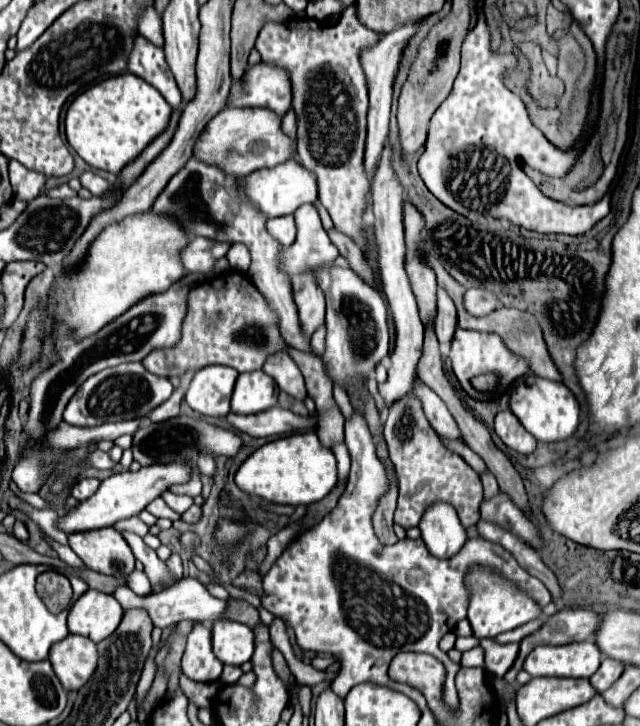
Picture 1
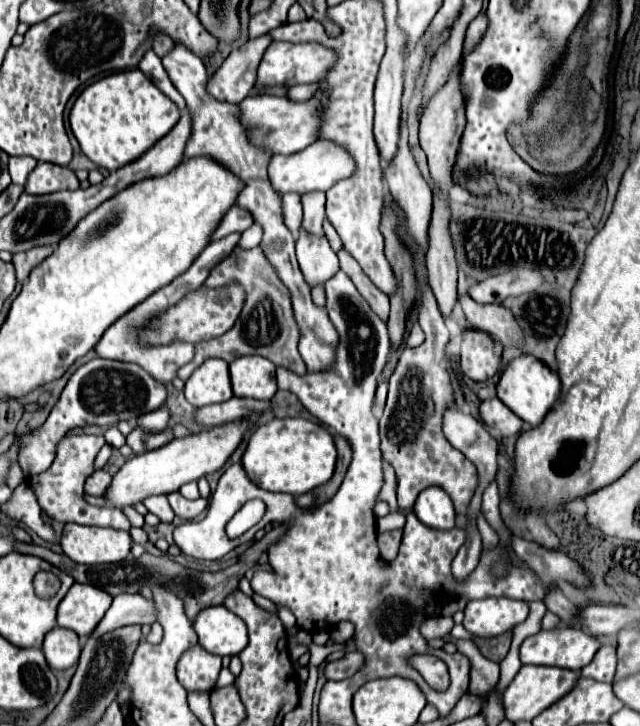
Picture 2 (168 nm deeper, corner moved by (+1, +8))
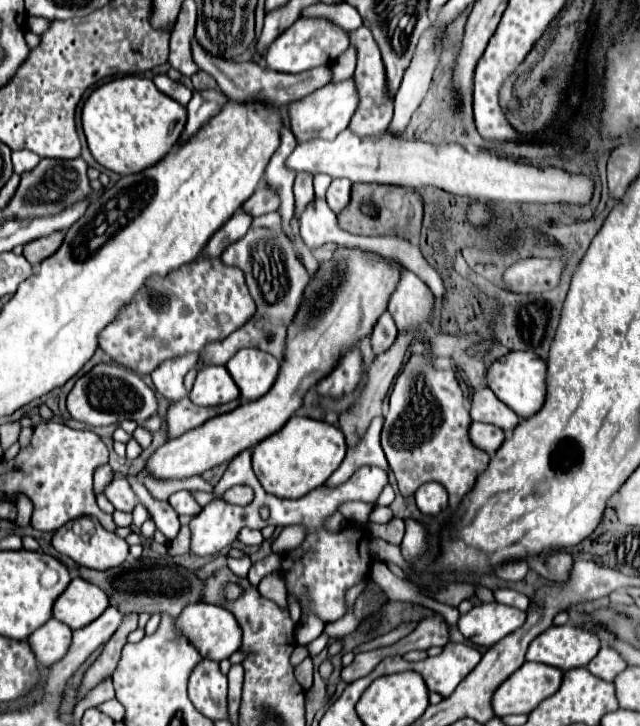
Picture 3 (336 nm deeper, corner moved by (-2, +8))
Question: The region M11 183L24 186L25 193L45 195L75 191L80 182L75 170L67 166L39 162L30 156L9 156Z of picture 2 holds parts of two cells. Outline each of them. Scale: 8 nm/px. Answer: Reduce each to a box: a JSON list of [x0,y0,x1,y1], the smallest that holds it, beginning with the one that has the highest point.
[[9,156,37,186],[24,162,80,195]]

